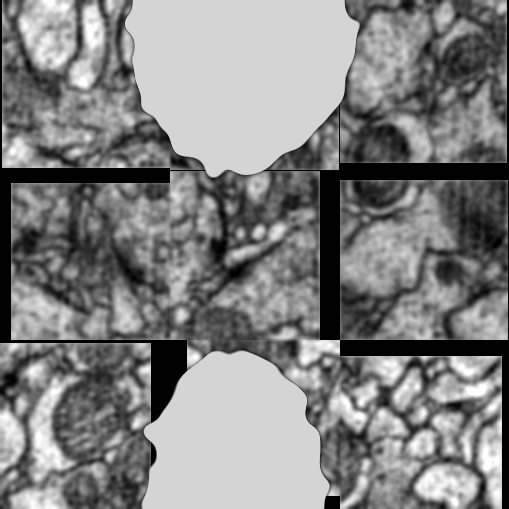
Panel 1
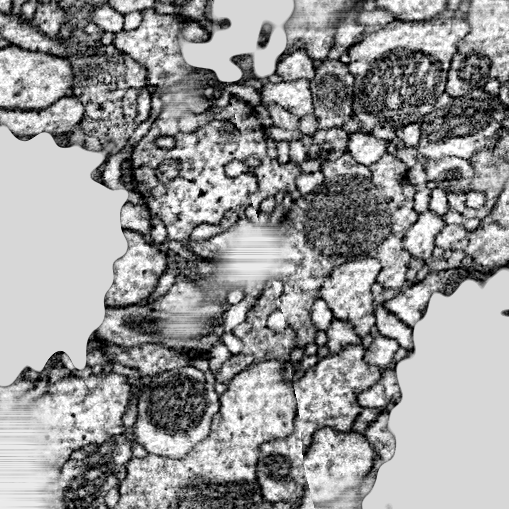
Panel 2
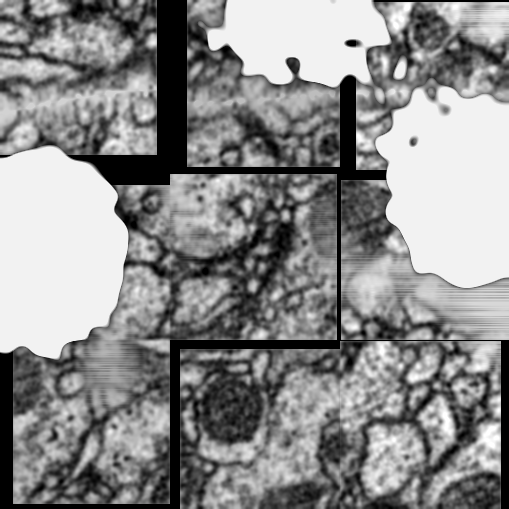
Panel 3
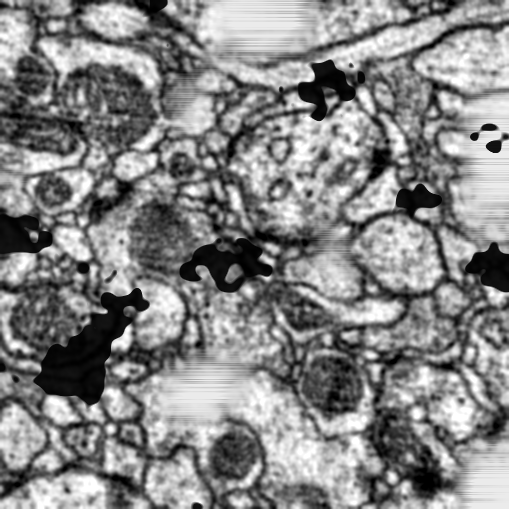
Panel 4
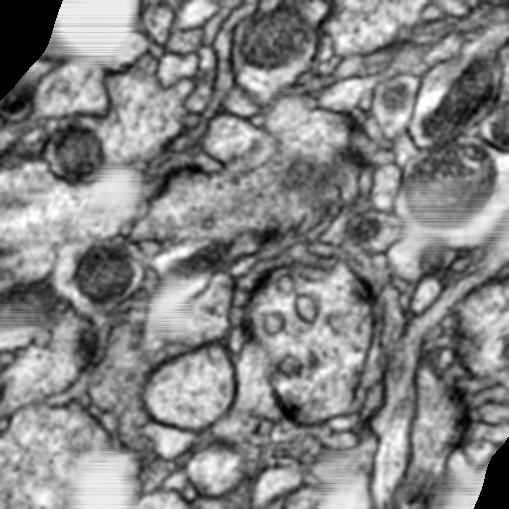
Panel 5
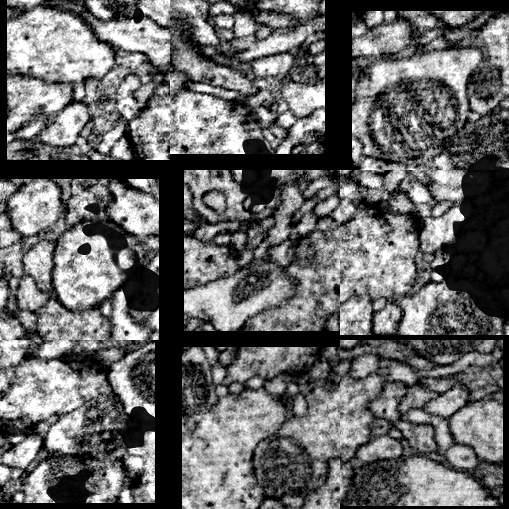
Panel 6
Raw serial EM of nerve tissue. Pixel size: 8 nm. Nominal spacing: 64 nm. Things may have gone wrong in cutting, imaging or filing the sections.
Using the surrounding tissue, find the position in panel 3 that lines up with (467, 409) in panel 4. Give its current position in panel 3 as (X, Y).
(111, 453)

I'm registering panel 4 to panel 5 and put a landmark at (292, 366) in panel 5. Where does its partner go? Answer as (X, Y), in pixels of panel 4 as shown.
(339, 173)

